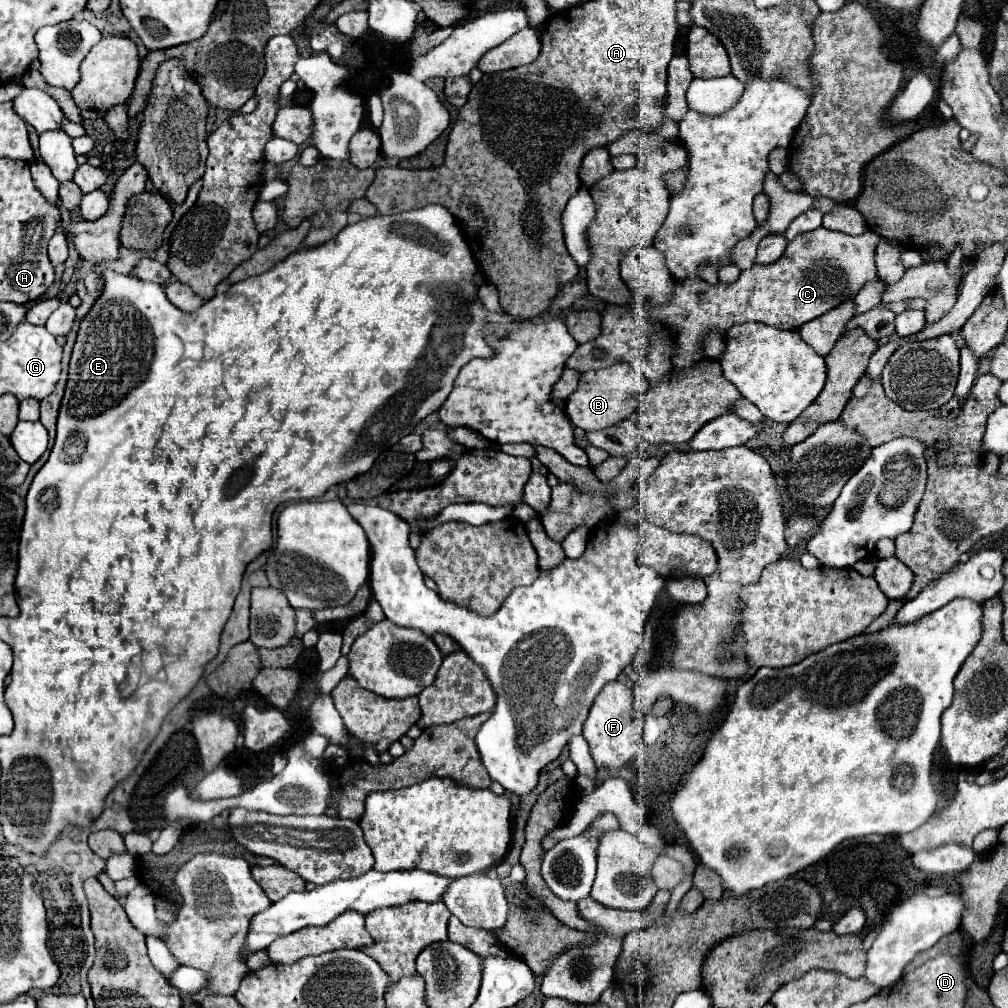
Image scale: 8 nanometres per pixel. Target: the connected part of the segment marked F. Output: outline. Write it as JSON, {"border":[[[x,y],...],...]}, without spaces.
{"border":[[[613,681],[603,687],[603,691],[597,695],[597,699],[589,711],[587,721],[583,723],[583,737],[589,743],[591,757],[593,757],[597,769],[625,767],[639,753],[641,731],[643,731],[643,713],[633,707],[631,689],[619,681]]]}

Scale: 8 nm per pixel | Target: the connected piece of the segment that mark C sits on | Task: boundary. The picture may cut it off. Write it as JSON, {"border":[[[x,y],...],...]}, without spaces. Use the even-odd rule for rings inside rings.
{"border":[[[825,227],[801,233],[789,241],[779,261],[771,265],[753,265],[731,285],[717,283],[713,287],[699,279],[677,281],[671,303],[651,309],[648,317],[679,327],[679,351],[673,357],[673,365],[677,369],[691,367],[703,357],[703,353],[697,353],[697,343],[701,343],[703,335],[711,329],[721,327],[721,331],[727,331],[745,321],[759,321],[777,329],[799,329],[803,323],[853,299],[865,283],[877,279],[875,247],[879,239],[881,237],[873,231],[851,237]]]}

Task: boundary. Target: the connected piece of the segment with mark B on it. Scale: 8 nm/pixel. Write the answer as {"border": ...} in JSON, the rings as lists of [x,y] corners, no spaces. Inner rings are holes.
{"border":[[[617,363],[607,369],[597,369],[597,371],[587,371],[579,379],[579,387],[575,393],[569,395],[565,403],[565,411],[569,419],[573,421],[575,427],[583,431],[597,431],[597,429],[607,429],[613,427],[631,413],[635,413],[641,397],[649,389],[647,379],[637,373],[629,363]]]}

